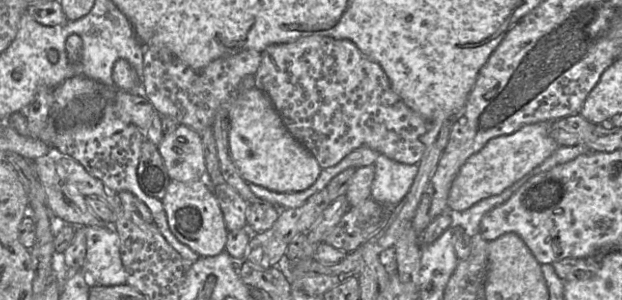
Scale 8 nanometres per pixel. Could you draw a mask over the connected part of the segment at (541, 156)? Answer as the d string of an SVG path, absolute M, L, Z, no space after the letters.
M550 122L526 125L518 131L492 138L460 168L447 199L449 212L463 212L483 199L499 195L544 162L559 145L550 135Z

